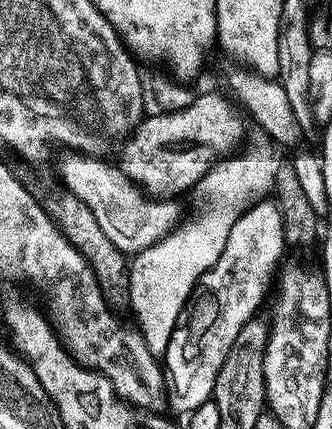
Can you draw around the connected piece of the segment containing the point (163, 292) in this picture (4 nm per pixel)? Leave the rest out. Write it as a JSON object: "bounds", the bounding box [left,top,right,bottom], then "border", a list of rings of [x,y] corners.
{"bounds":[127,147,279,357],"border":[[[272,147],[269,148],[255,148],[247,156],[238,155],[218,164],[196,186],[209,209],[190,224],[182,223],[157,244],[132,257],[128,265],[127,304],[133,307],[137,315],[136,327],[153,356],[164,357],[168,343],[174,340],[193,288],[223,253],[232,224],[238,218],[240,204],[244,200],[256,201],[265,196],[264,192],[272,191],[279,157],[272,152]]]}

